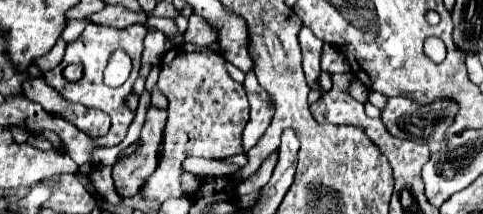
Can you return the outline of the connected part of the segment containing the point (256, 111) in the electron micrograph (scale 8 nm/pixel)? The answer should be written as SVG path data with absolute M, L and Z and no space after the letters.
M248 71L246 81L244 81L244 89L248 93L248 101L250 101L250 121L244 129L242 141L244 141L244 151L248 151L250 147L254 147L258 143L258 139L264 135L266 127L270 125L270 119L274 115L274 101L272 97L260 87L256 75L252 71Z

